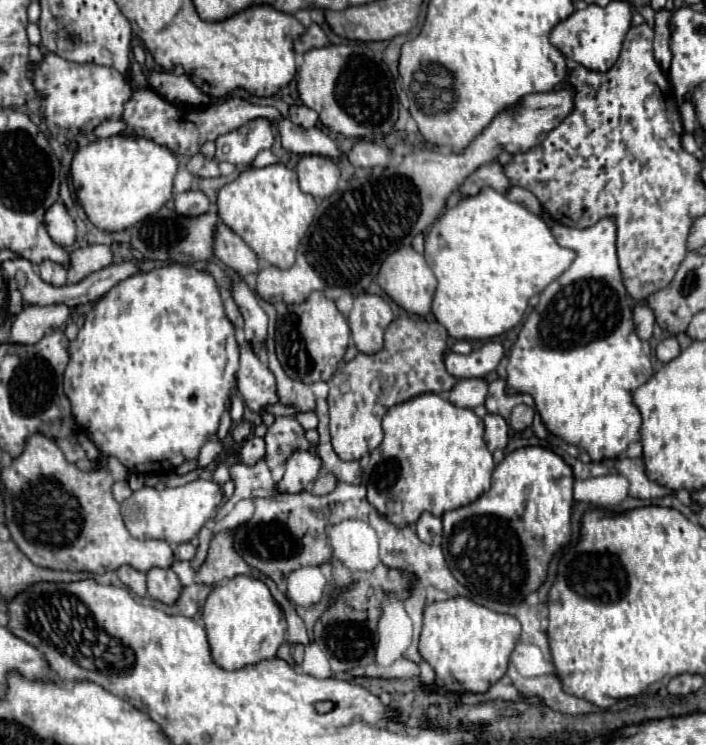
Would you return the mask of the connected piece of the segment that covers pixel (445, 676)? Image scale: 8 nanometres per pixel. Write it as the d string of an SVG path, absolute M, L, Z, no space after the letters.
M456 595L424 607L420 655L436 671L438 681L452 689L452 681L464 693L486 693L508 667L510 653L520 637L520 621L514 615L496 613L468 597Z

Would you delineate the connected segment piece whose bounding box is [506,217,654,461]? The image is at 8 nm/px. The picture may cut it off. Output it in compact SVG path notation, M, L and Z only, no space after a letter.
M606 217L588 229L572 229L556 223L552 225L552 233L558 245L576 253L576 259L540 293L540 303L528 315L512 345L508 355L508 391L530 393L548 431L566 443L586 449L586 453L594 457L592 461L616 459L626 453L630 443L640 439L642 417L632 403L632 391L654 374L652 349L650 343L644 343L634 331L632 309L616 259L614 221Z

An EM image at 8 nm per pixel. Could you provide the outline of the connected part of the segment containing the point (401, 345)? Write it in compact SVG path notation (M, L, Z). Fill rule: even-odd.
M404 315L394 319L384 331L384 349L366 355L358 353L352 361L344 363L342 371L334 373L328 381L330 405L330 435L336 455L344 461L358 461L382 443L382 417L384 413L422 393L446 395L458 383L444 367L444 353L448 333L430 317Z

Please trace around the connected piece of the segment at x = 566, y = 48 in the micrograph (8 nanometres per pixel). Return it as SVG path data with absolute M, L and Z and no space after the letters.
M612 1L606 7L588 5L586 9L574 11L568 19L560 21L550 33L550 43L566 59L576 61L590 71L606 73L614 65L614 61L618 59L618 53L622 47L622 37L630 29L630 17L632 17L630 5L626 1Z

